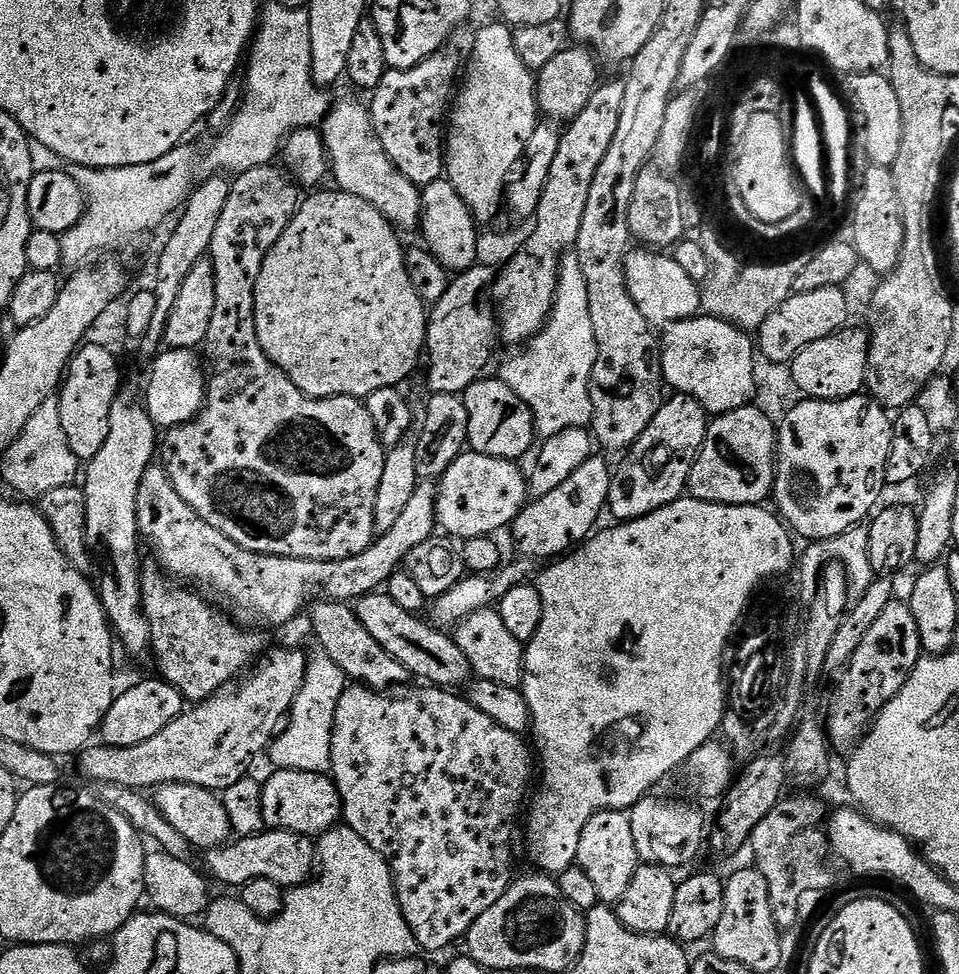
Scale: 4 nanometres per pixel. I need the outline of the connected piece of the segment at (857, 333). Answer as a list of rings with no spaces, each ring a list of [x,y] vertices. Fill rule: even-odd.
[[[855,326],[818,338],[818,342],[810,342],[806,350],[793,358],[790,365],[792,378],[809,400],[845,400],[859,396],[865,387],[869,343],[869,333]]]

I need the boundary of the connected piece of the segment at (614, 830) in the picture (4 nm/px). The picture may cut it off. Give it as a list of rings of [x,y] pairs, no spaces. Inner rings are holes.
[[[627,811],[596,812],[590,818],[590,822],[586,822],[578,842],[576,864],[582,870],[586,870],[587,876],[594,881],[594,890],[598,890],[600,903],[609,906],[619,904],[622,894],[626,894],[626,886],[630,886],[630,878],[634,878],[641,863]]]

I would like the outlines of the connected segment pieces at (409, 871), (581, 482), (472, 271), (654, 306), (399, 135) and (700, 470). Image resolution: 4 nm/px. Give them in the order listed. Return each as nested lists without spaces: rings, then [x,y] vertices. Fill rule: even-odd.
[[[357,683],[345,690],[342,698],[338,698],[338,710],[334,714],[330,775],[340,795],[343,823],[352,828],[354,834],[366,838],[366,842],[370,842],[370,846],[374,846],[374,850],[378,850],[378,854],[382,854],[382,858],[390,866],[402,918],[406,918],[406,926],[410,926],[410,934],[414,934],[417,949],[440,952],[443,948],[450,947],[455,940],[463,941],[470,926],[474,926],[474,922],[482,918],[482,914],[486,914],[486,910],[490,910],[490,906],[494,906],[494,902],[498,902],[498,898],[502,898],[502,894],[506,894],[506,890],[512,885],[512,835],[516,832],[516,819],[519,816],[521,819],[526,797],[529,795],[528,783],[531,780],[533,783],[534,780],[534,756],[524,736],[514,734],[510,730],[502,730],[498,722],[486,718],[482,710],[475,708],[469,700],[455,691],[435,686],[420,686],[417,692],[412,692],[409,696],[404,695],[375,692],[373,688]]]
[[[593,454],[589,460],[582,462],[582,466],[578,466],[578,470],[574,470],[574,474],[570,474],[570,478],[566,478],[566,482],[562,482],[562,486],[550,490],[550,494],[535,497],[520,509],[510,525],[510,533],[521,557],[533,562],[555,561],[579,548],[597,531],[596,523],[600,515],[605,515],[608,506],[614,471],[613,465],[608,465],[603,458],[603,455]]]
[[[477,262],[465,272],[453,275],[446,294],[431,305],[426,345],[429,393],[459,396],[487,373],[484,371],[492,360],[492,347],[498,344],[498,312],[492,299],[496,278],[495,271]]]
[[[660,250],[629,251],[624,257],[624,277],[634,306],[642,312],[642,318],[653,326],[667,326],[679,320],[688,320],[701,311],[701,285],[671,255]]]
[[[461,26],[455,34],[442,45],[436,53],[413,68],[389,68],[387,74],[378,82],[376,88],[371,89],[370,111],[374,130],[378,134],[378,142],[382,142],[382,150],[386,150],[388,157],[398,166],[402,174],[411,184],[423,186],[433,184],[441,179],[446,172],[446,113],[454,100],[454,93],[458,88],[458,77],[462,72],[462,65],[472,51],[473,33],[467,32],[467,27]]]
[[[760,406],[730,410],[715,417],[690,470],[687,495],[711,504],[763,505],[771,497],[776,477],[777,431],[777,425]]]

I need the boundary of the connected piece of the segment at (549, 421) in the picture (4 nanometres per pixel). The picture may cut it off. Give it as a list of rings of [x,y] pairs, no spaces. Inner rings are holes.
[[[574,250],[560,257],[560,281],[547,324],[517,352],[520,353],[505,362],[498,376],[530,406],[537,433],[547,438],[567,428],[588,428],[592,422],[588,383],[598,358],[598,342],[590,322],[590,294],[586,294],[584,266],[578,262]]]

